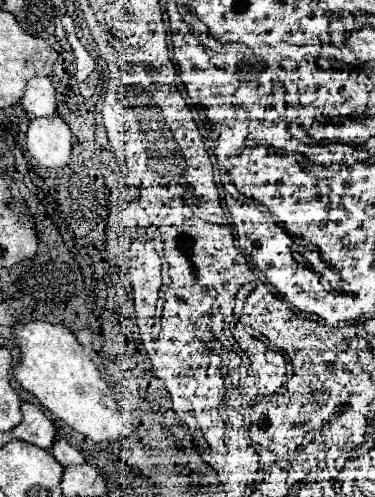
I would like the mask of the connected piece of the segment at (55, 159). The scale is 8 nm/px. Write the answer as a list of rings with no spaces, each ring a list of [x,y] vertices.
[[[55,113],[29,123],[27,149],[43,167],[65,167],[71,157],[71,129]]]

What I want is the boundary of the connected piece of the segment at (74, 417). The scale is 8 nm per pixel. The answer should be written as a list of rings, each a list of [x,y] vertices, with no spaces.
[[[47,321],[15,323],[15,339],[21,349],[19,365],[13,369],[17,383],[33,393],[55,417],[93,441],[113,441],[133,433],[131,413],[117,405],[113,391],[103,381],[95,363],[83,353],[73,331]]]

